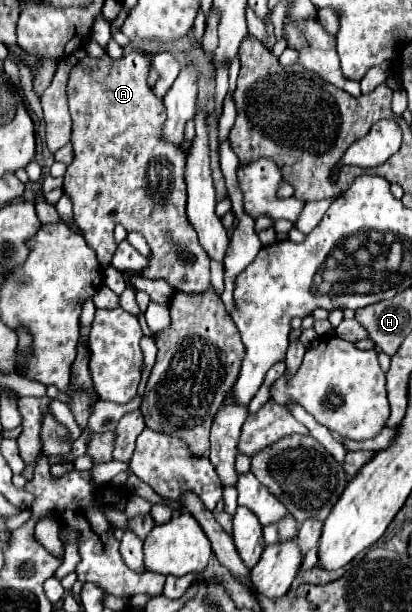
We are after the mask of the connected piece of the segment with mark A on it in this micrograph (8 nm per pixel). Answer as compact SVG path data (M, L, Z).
M130 50L118 60L108 54L100 58L86 56L70 70L66 92L72 114L74 160L66 170L64 190L72 198L74 220L84 230L86 244L96 252L102 268L108 268L114 256L114 226L120 222L128 232L142 232L152 248L150 266L142 270L142 276L164 278L174 290L184 290L188 294L204 292L210 286L210 258L202 252L198 236L186 218L186 152L176 144L162 140L166 108L162 98L158 98L146 82L150 68L150 56L140 50Z

